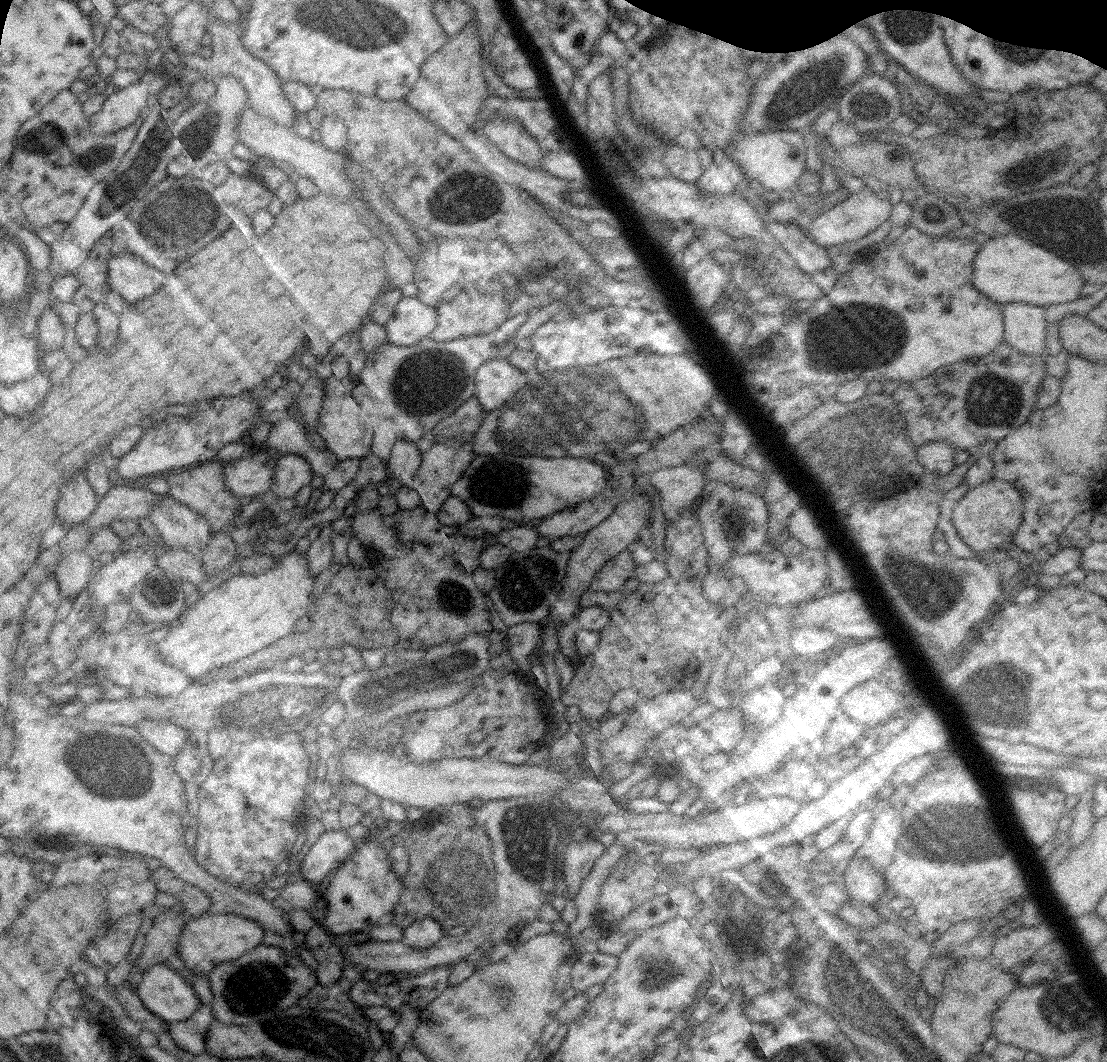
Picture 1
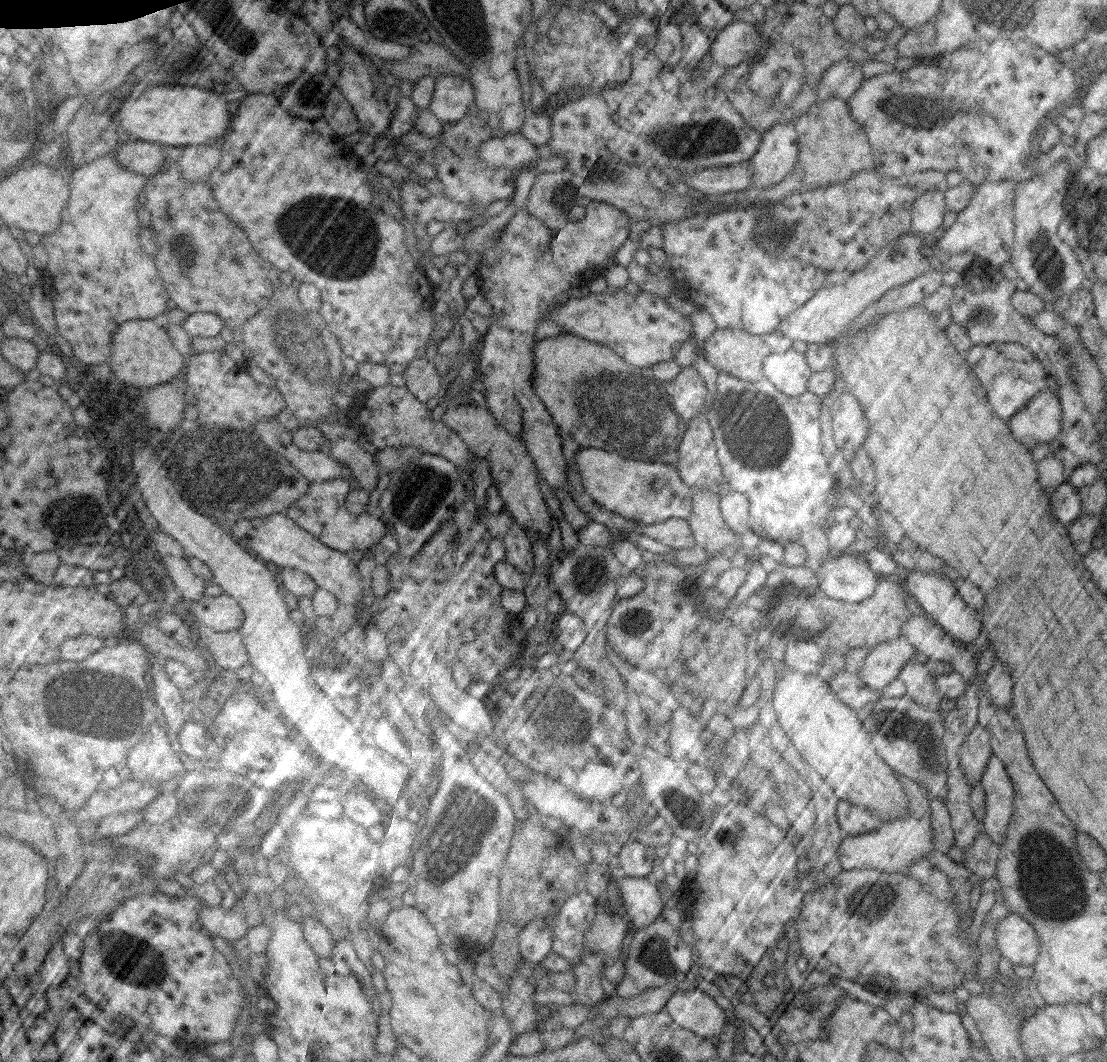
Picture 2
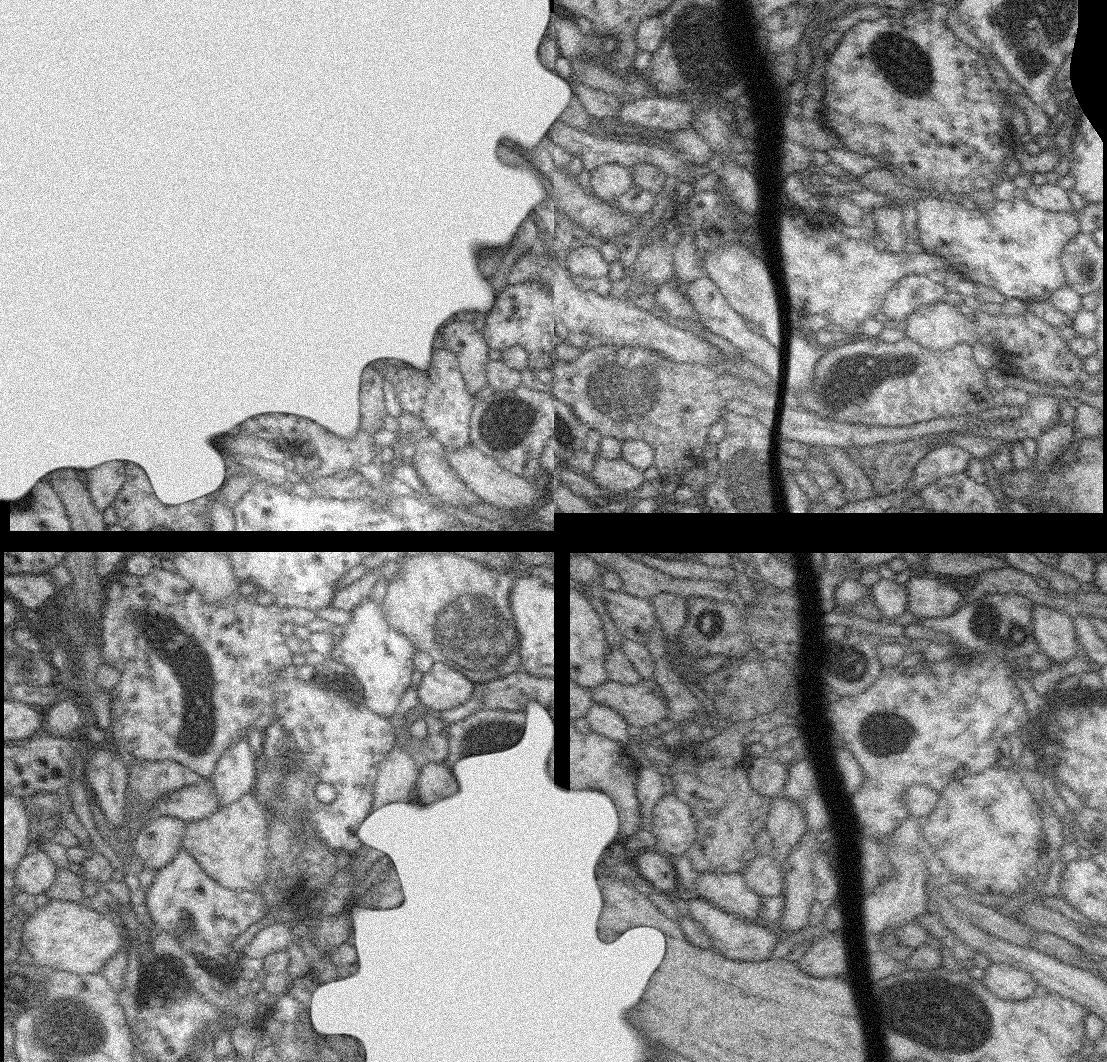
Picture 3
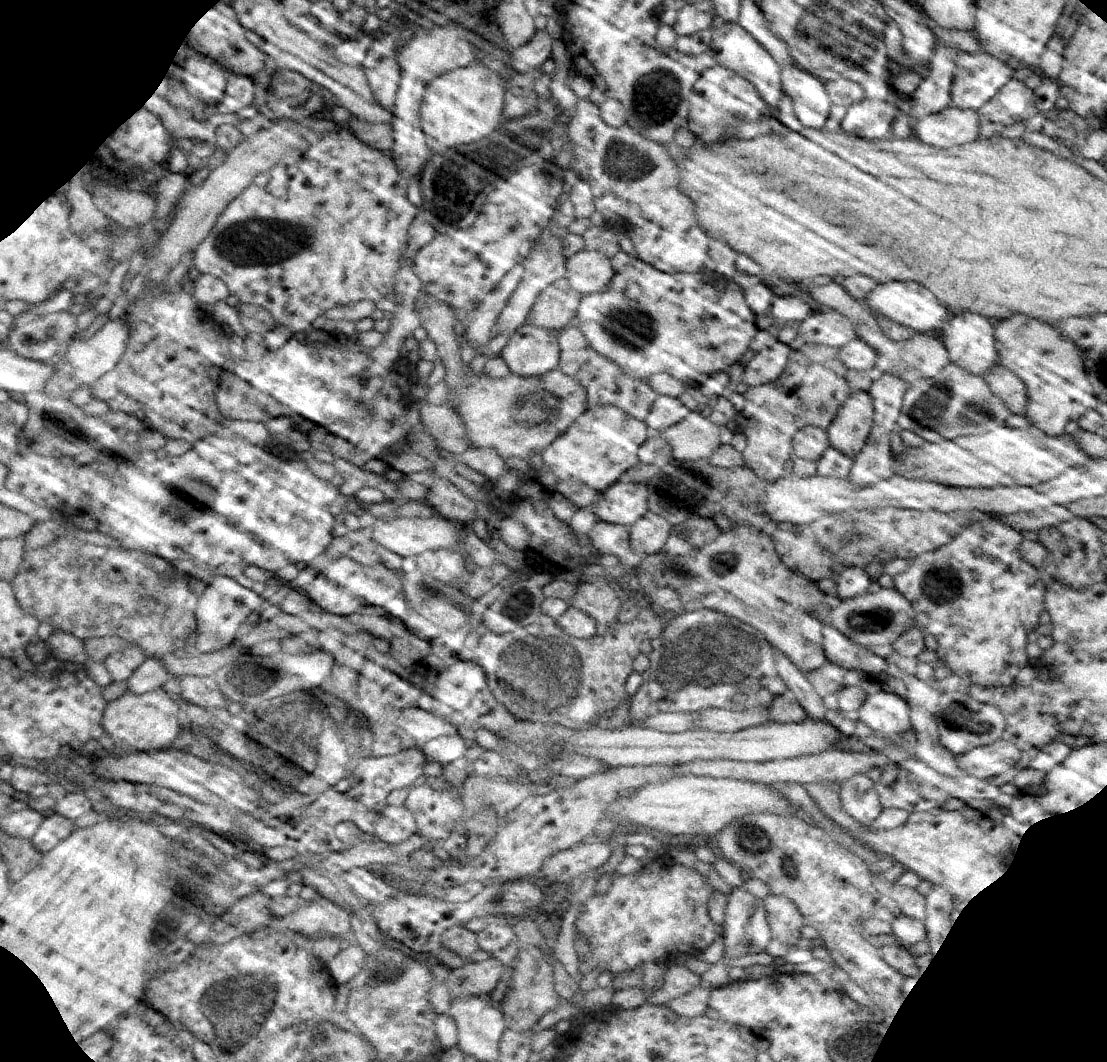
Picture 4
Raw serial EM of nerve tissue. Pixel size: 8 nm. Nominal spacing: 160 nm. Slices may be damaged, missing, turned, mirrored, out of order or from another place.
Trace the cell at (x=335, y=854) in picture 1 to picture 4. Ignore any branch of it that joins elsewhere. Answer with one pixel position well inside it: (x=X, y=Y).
(x=883, y=712)

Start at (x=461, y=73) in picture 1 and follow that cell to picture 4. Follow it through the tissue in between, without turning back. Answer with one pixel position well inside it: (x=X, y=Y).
(x=462, y=107)

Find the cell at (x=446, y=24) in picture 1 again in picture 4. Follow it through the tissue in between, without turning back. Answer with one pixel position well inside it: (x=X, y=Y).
(x=384, y=78)

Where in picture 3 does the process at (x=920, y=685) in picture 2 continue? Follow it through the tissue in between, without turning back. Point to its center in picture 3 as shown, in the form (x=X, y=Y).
(x=763, y=874)

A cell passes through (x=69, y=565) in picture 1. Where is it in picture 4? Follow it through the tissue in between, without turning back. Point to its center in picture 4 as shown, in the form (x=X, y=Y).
(x=1008, y=386)

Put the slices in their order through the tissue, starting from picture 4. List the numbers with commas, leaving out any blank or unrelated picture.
4, 3, 2, 1

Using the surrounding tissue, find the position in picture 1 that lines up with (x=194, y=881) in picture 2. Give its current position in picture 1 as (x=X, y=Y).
(x=784, y=974)

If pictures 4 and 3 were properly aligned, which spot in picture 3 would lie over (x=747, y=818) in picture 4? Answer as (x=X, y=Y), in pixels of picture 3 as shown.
(x=852, y=387)

